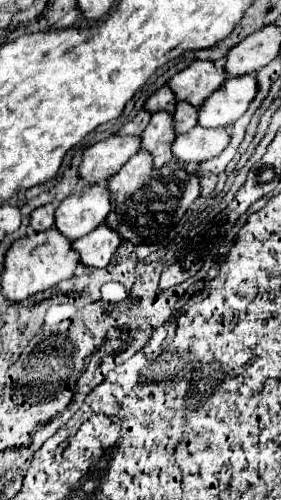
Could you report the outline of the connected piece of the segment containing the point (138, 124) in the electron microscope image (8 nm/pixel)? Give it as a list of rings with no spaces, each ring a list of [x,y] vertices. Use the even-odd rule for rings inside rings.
[[[141,109],[127,125],[123,125],[123,127],[117,131],[117,135],[137,135],[137,137],[139,137],[139,135],[145,131],[149,119],[151,119],[151,113],[147,115],[147,111]]]

